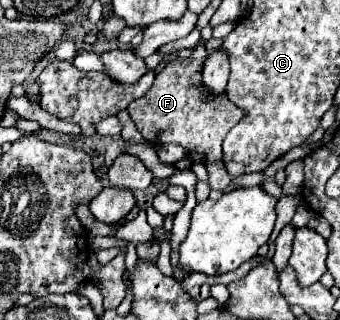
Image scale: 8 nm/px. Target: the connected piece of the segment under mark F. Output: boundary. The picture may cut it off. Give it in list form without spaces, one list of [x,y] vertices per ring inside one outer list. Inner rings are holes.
[[[198,44],[198,48],[192,52],[190,58],[186,60],[174,58],[172,62],[168,62],[156,74],[156,80],[150,86],[150,90],[128,106],[128,114],[146,142],[150,144],[176,142],[204,156],[210,188],[224,190],[232,178],[228,176],[222,164],[222,140],[232,130],[232,126],[242,120],[244,112],[236,108],[228,100],[228,96],[218,96],[218,98],[204,96],[206,88],[202,86],[202,74],[200,74],[202,58],[204,58],[204,44]]]

